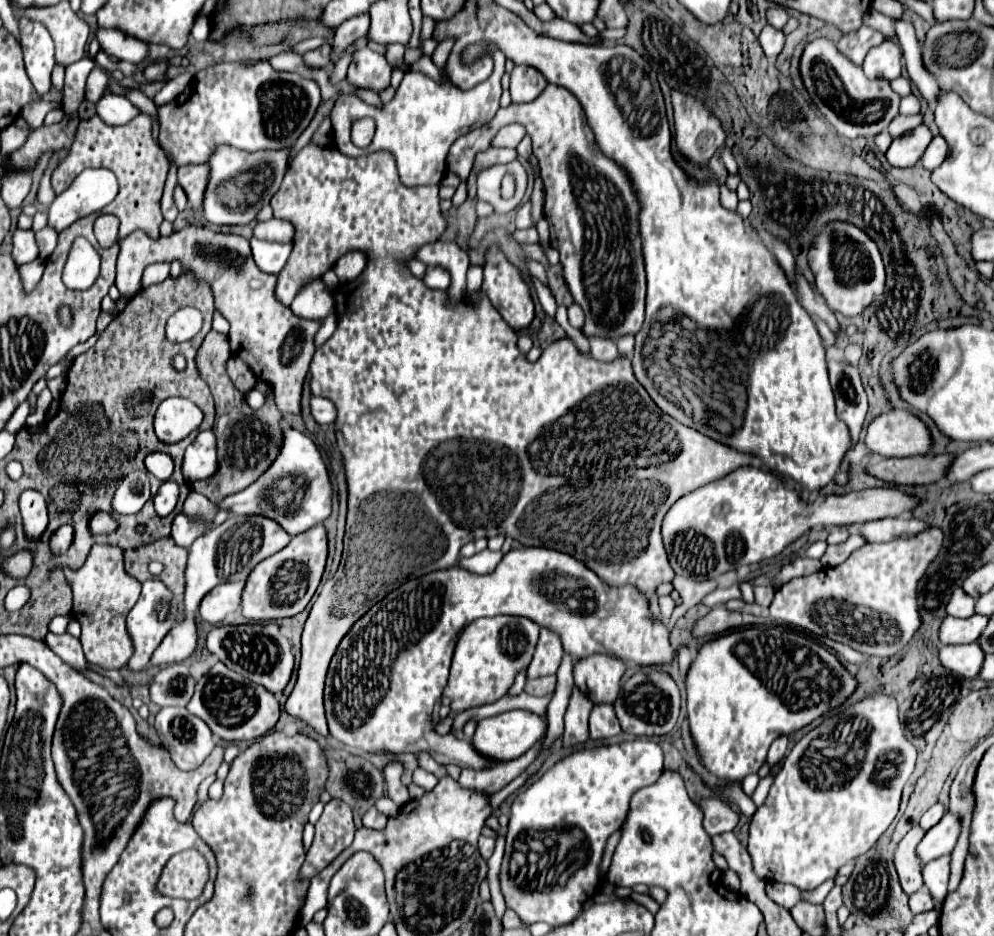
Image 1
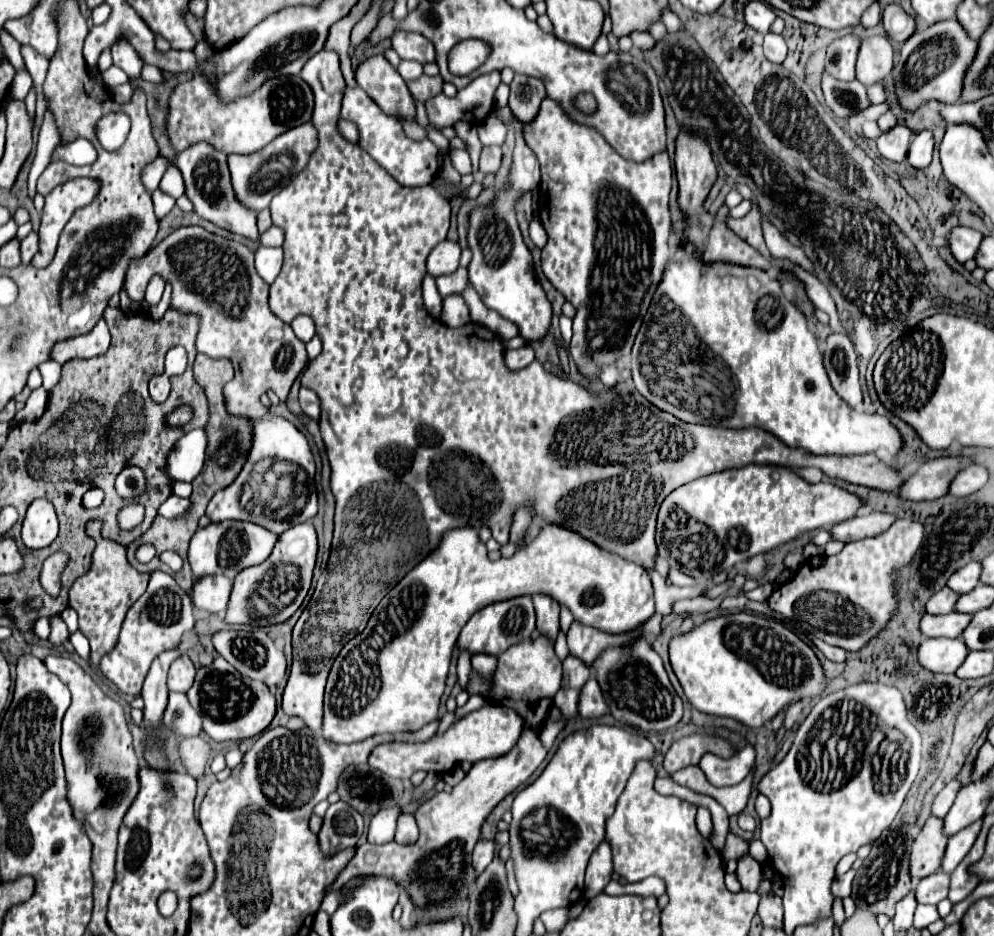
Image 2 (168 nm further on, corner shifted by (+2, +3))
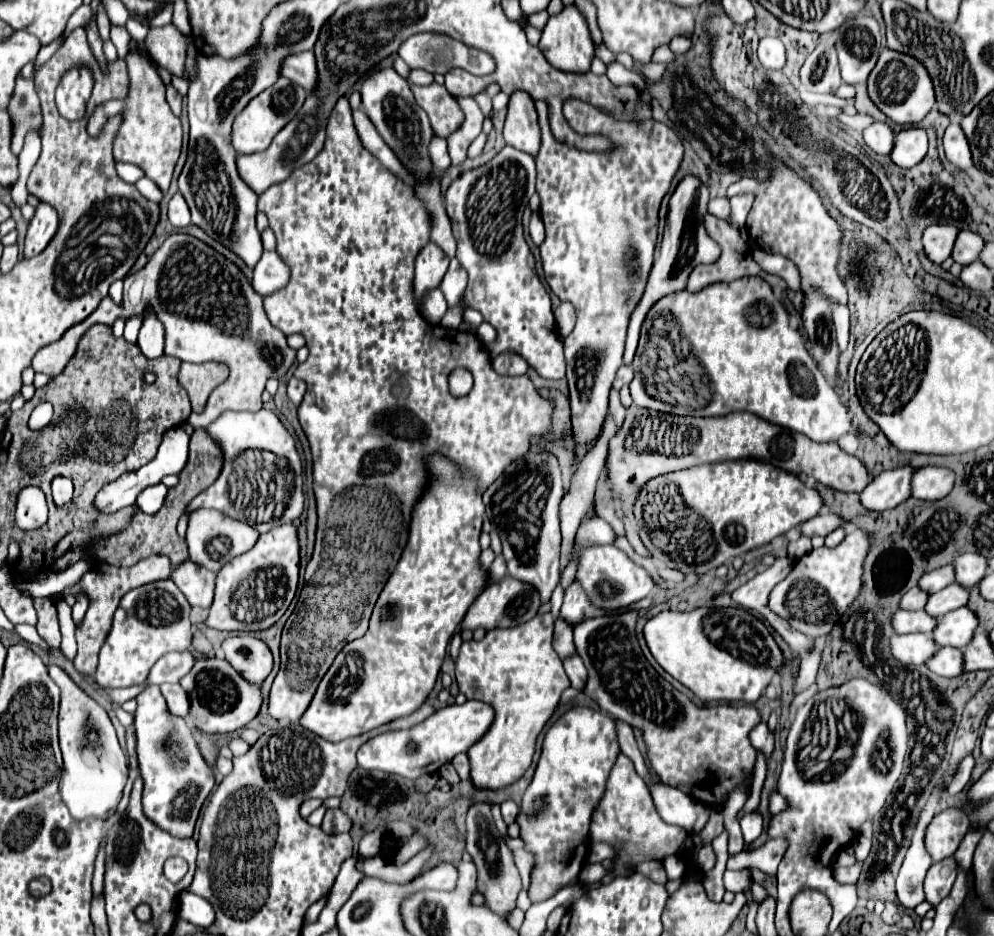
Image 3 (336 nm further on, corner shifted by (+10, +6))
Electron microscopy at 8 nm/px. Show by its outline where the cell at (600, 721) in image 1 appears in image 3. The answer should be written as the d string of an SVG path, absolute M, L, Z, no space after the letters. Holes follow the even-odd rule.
M573 655L567 661L563 661L563 665L565 665L565 673L567 673L569 681L571 681L571 687L575 687L577 691L583 691L585 681L587 681L587 669L583 667L581 657Z

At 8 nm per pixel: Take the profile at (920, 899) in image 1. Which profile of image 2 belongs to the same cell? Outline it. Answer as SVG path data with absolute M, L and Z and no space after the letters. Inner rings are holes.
M937 872L933 876L923 878L915 888L917 902L919 904L939 904L941 900L947 898L949 882L951 882L951 876L945 872Z

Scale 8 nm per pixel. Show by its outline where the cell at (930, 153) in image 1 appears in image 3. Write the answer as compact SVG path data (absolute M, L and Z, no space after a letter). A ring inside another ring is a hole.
M911 127L911 129L905 129L897 135L895 147L891 151L891 159L899 167L909 169L909 167L921 163L925 153L927 153L927 135L925 135L925 131L917 129L917 127Z

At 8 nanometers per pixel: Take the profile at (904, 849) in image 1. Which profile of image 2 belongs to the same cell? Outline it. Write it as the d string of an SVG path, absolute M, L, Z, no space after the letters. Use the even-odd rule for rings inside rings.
M931 816L911 844L911 878L925 878L939 870L949 836L943 832L943 818Z

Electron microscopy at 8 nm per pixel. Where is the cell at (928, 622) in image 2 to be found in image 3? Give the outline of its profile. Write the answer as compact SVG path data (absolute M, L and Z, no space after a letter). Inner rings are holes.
M899 611L893 615L895 633L933 633L937 625L935 617L925 611Z

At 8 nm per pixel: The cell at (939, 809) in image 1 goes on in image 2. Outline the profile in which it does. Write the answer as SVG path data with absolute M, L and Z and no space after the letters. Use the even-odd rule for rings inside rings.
M959 780L949 782L949 784L937 794L937 798L935 798L935 802L933 802L933 814L939 816L939 818L945 818L947 812L949 812L949 808L953 806L953 800L955 800L957 792L959 792L961 788L963 788L963 784L961 784Z

